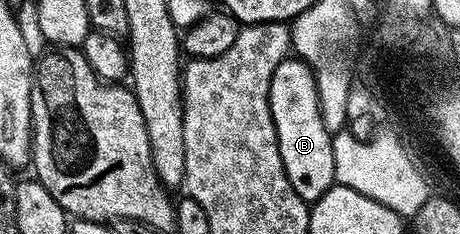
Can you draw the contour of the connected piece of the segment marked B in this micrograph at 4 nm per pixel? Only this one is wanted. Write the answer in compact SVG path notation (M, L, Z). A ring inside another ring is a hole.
M290 57L278 65L270 89L270 109L274 125L278 129L278 141L282 149L282 161L286 165L286 177L294 185L294 193L302 201L314 205L331 187L337 186L335 173L334 135L323 121L319 105L319 87L314 71L299 57Z

